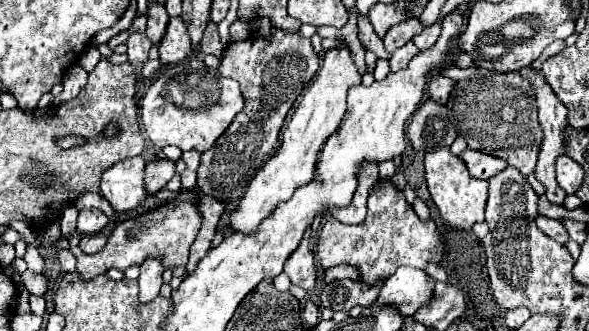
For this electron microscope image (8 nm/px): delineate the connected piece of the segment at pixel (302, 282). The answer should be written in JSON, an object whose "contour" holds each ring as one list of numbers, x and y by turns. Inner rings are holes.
{"contour":[[310,226,305,231,304,241,296,249,296,253,292,253,292,257,288,257,288,261,284,263,284,273,290,277,290,281,306,291,312,291,316,287,316,281,318,281,314,253,310,251,308,236,311,236,311,232]]}

